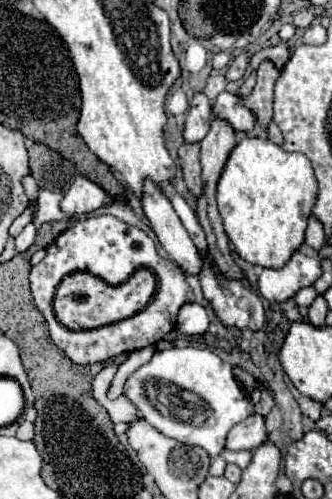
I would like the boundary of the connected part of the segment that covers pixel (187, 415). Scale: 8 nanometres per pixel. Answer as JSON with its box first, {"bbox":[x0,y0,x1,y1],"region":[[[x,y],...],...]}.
{"bbox":[124,341,264,459],"region":[[[189,341],[192,345],[188,347],[157,350],[146,365],[128,377],[124,383],[124,395],[134,403],[140,417],[162,435],[190,447],[202,447],[214,459],[224,451],[228,431],[254,413],[250,395],[234,379],[232,367],[240,366],[259,380],[264,377],[250,356],[239,349],[226,353],[217,348],[214,353],[214,347]]]}

